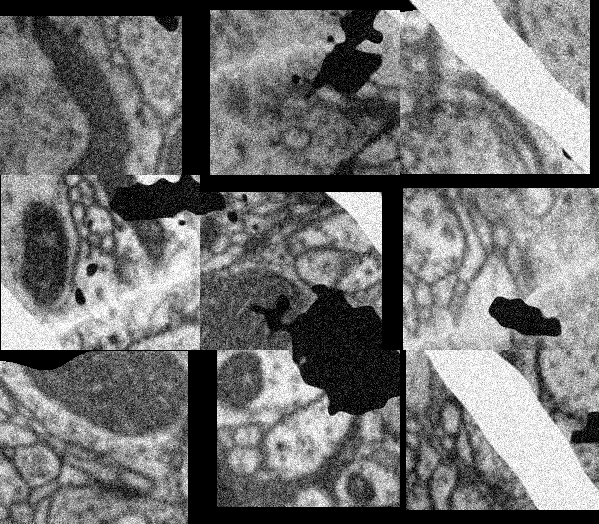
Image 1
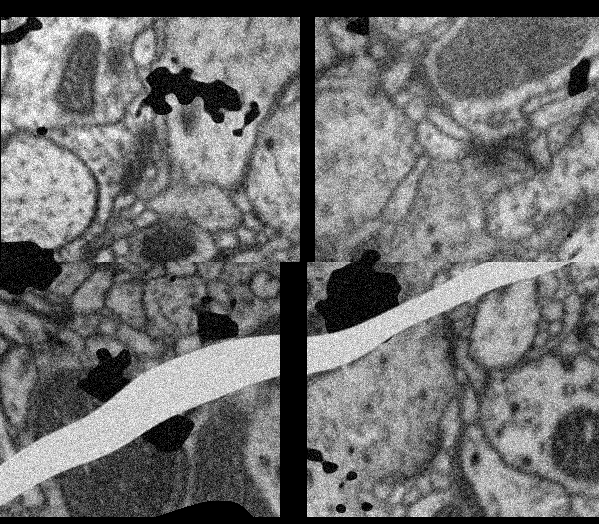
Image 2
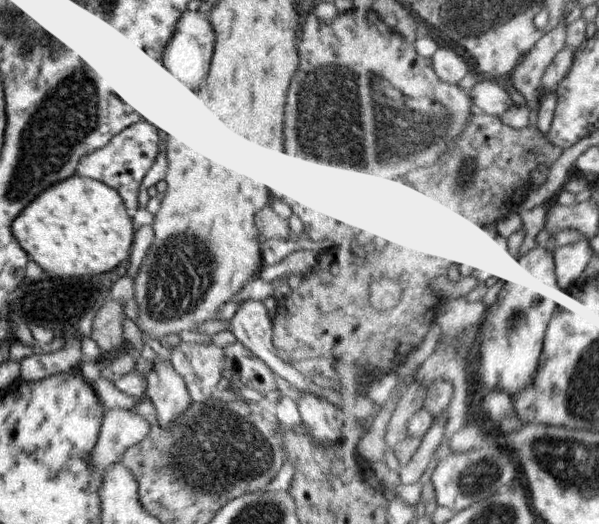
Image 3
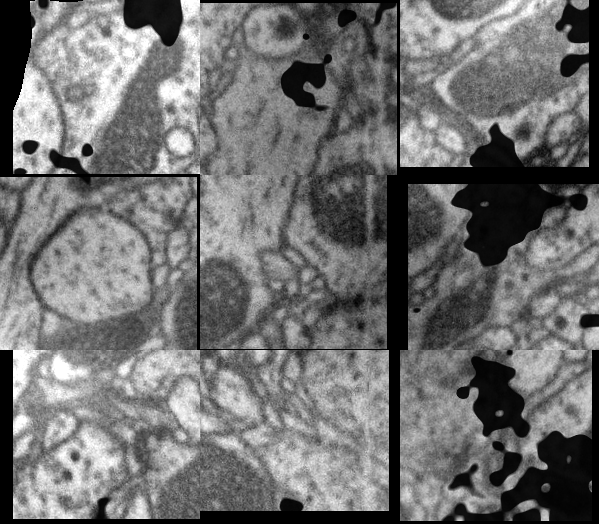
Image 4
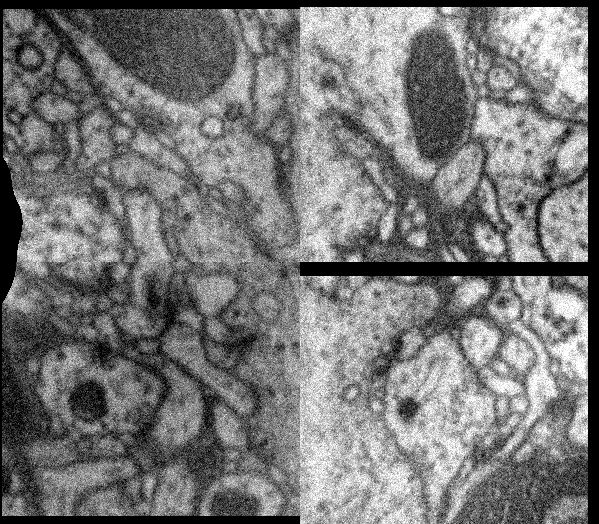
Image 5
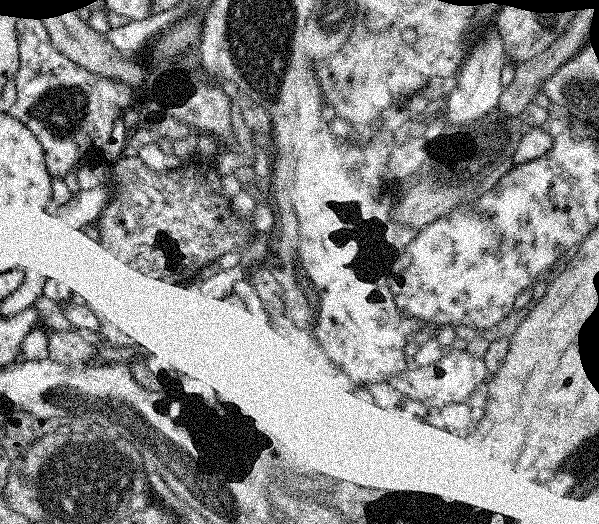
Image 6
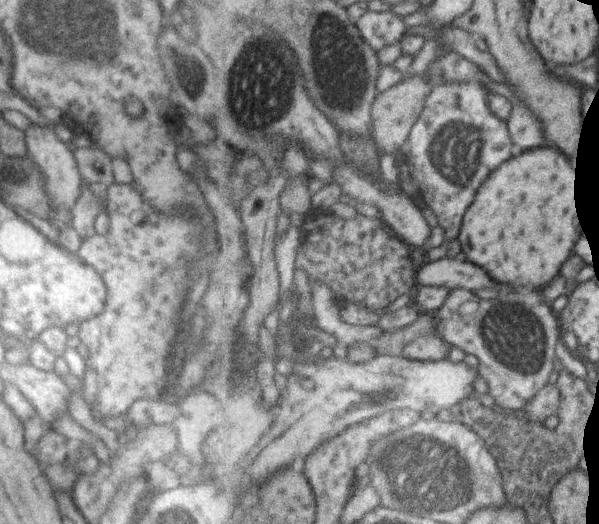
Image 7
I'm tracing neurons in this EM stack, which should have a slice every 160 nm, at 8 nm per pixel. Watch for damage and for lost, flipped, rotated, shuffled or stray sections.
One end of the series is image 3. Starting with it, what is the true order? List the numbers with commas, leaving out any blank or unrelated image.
3, 4, 2, 1, 5, 7, 6

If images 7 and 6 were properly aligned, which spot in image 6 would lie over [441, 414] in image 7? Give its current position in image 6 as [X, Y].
[52, 422]

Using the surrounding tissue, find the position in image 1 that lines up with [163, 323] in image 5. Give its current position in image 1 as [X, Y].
[488, 340]

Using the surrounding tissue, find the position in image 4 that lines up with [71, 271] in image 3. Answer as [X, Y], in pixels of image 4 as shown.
[90, 328]

